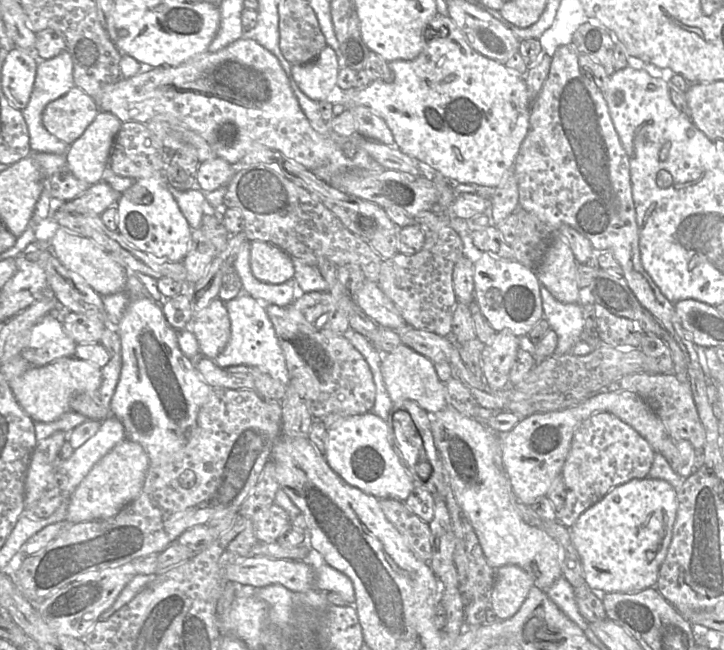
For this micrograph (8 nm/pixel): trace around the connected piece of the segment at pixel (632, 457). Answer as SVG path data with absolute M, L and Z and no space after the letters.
M608 412L591 415L576 429L562 467L565 502L557 512L557 521L570 528L583 512L612 488L633 479L648 477L655 454L650 444L617 416Z

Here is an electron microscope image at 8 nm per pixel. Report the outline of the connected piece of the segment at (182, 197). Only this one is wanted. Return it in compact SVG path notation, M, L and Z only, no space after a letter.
M168 184L167 188L192 229L200 228L204 213L208 215L214 214L214 208L208 205L206 193L202 190L179 191Z

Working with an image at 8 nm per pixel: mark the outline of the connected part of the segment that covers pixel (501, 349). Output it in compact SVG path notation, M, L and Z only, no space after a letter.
M508 330L496 332L492 342L484 346L480 363L485 383L492 390L509 385L509 373L515 360L518 338Z

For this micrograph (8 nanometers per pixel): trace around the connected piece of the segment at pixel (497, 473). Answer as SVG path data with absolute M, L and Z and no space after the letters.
M452 406L431 415L431 432L434 444L448 475L448 483L455 500L472 525L487 563L494 569L514 564L525 570L535 587L546 590L561 575L560 549L557 542L544 530L527 524L511 502L509 480L502 466L501 437L475 418L467 417Z

